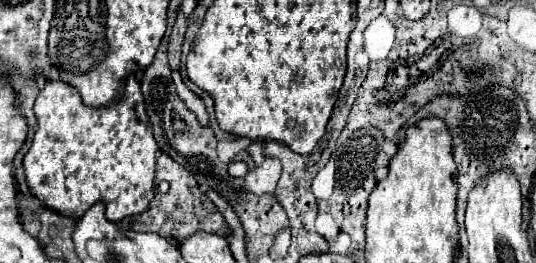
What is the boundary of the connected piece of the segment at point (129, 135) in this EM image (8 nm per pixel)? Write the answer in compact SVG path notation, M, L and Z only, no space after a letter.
M133 74L127 78L125 94L121 94L119 100L99 108L85 106L75 86L61 80L47 82L45 88L39 92L33 110L37 116L37 132L29 152L23 158L23 166L27 184L35 198L39 198L45 206L73 218L83 216L87 208L103 200L107 206L107 218L111 222L119 222L125 216L139 214L149 206L153 198L153 176L159 148L147 126L143 94Z

